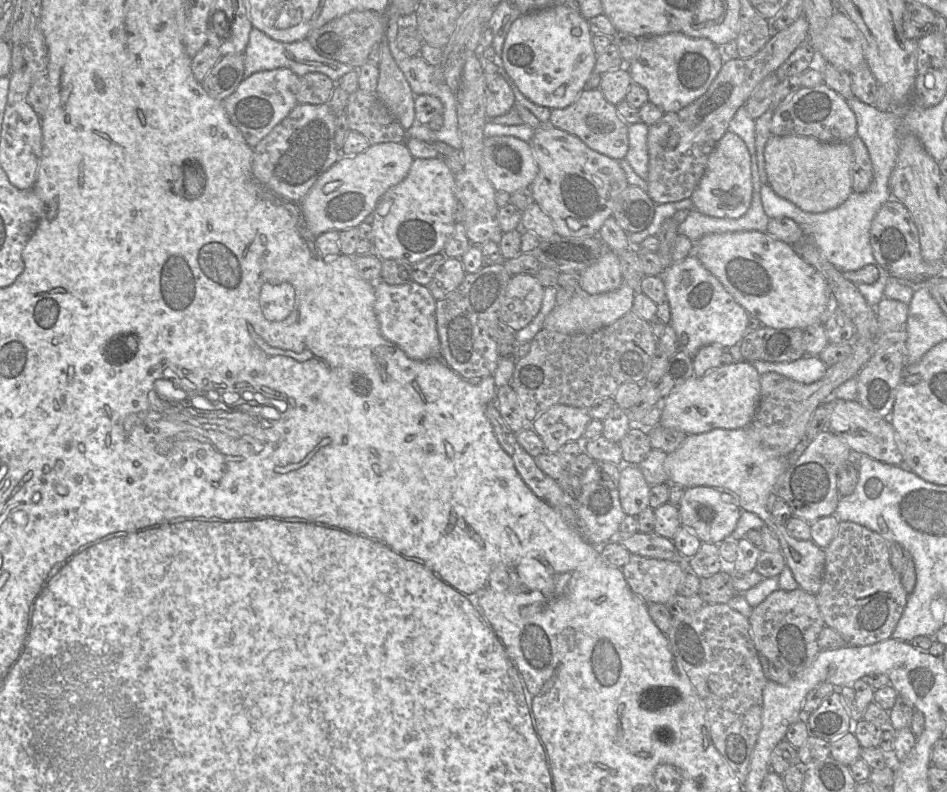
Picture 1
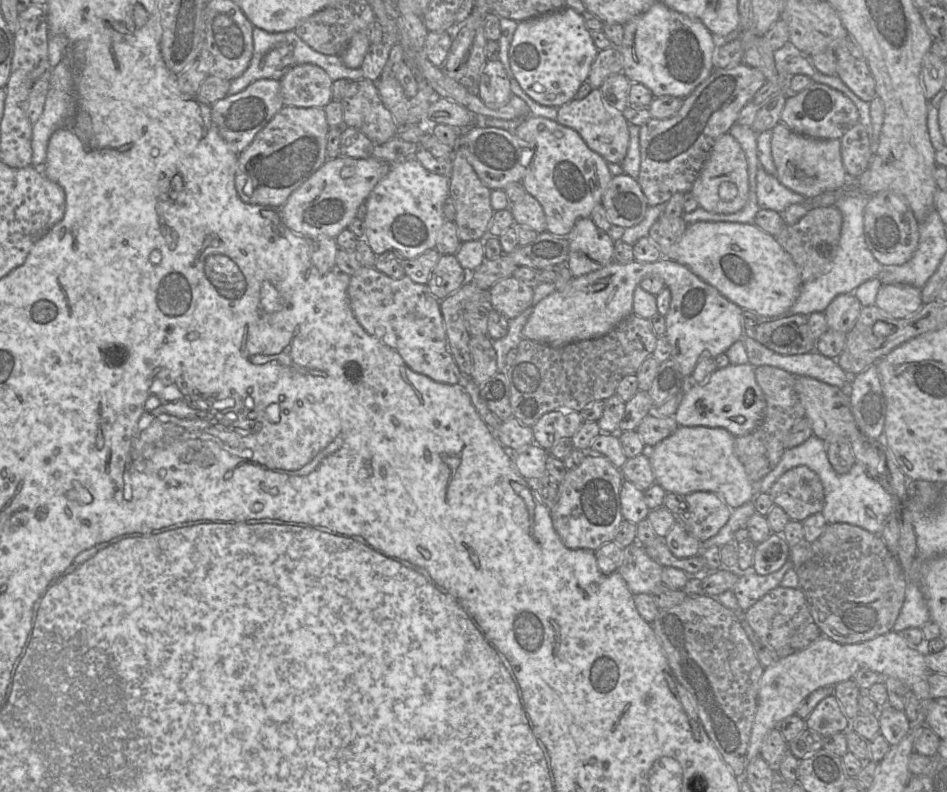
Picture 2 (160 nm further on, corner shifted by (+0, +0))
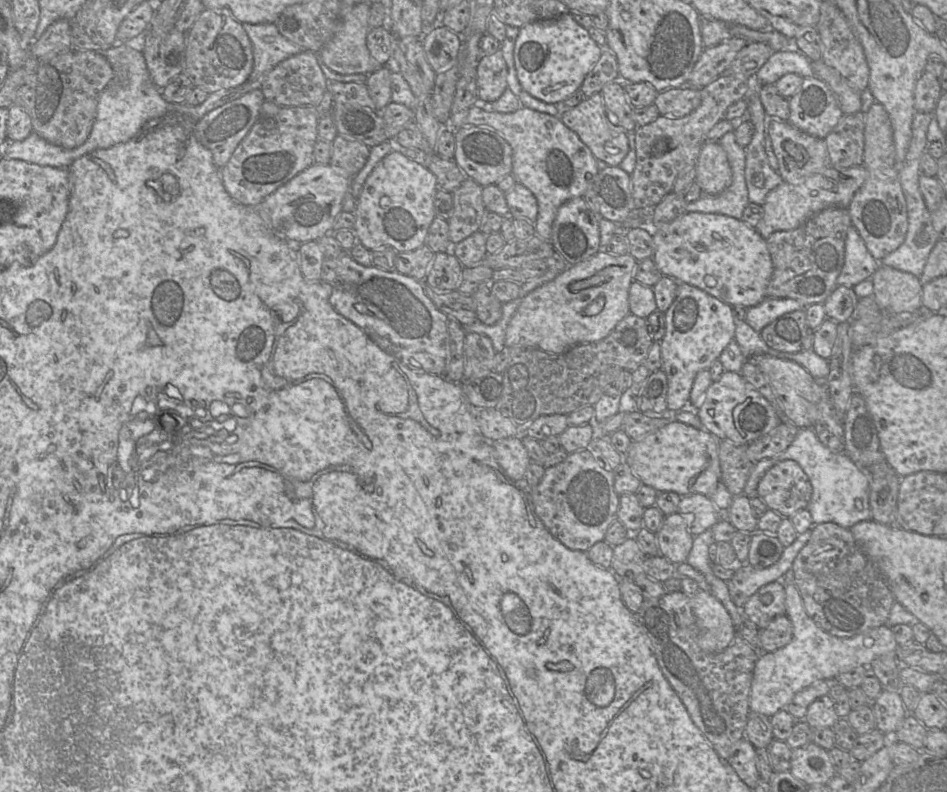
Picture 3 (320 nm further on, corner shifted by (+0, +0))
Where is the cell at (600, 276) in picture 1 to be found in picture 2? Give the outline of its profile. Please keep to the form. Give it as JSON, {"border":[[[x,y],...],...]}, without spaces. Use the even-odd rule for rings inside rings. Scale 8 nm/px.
{"border":[[[590,217],[578,219],[567,239],[567,266],[574,278],[600,270],[613,262],[615,242]]]}

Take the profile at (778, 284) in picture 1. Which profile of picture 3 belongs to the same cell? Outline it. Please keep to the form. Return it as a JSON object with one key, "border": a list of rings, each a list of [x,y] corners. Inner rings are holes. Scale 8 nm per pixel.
{"border":[[[686,212],[669,223],[657,225],[652,236],[655,245],[652,259],[664,276],[695,286],[731,306],[749,308],[766,298],[773,271],[766,239],[741,219],[723,214]]]}

